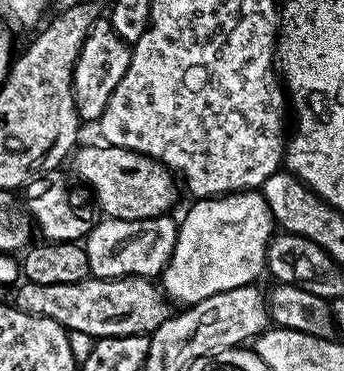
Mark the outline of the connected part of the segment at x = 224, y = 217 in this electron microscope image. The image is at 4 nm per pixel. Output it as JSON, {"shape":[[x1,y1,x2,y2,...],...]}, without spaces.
{"shape":[[259,189,240,190,236,194,221,194,214,198,198,198,191,204,193,206,185,212,184,219,179,219,172,258,158,278,165,295,173,303,180,302,181,307,218,296,218,292,230,292,230,288,253,285,257,281,256,277,265,273,268,245,274,233,270,206]]}

